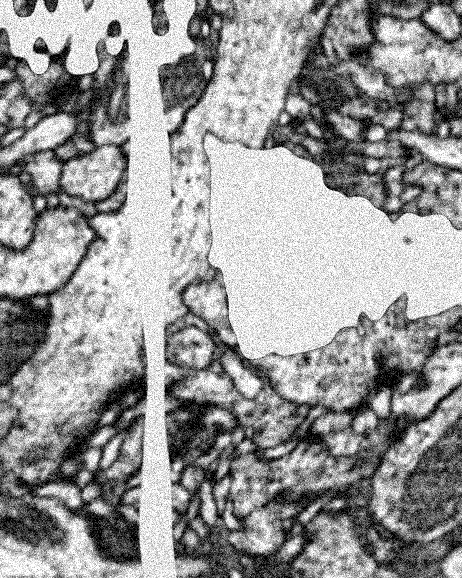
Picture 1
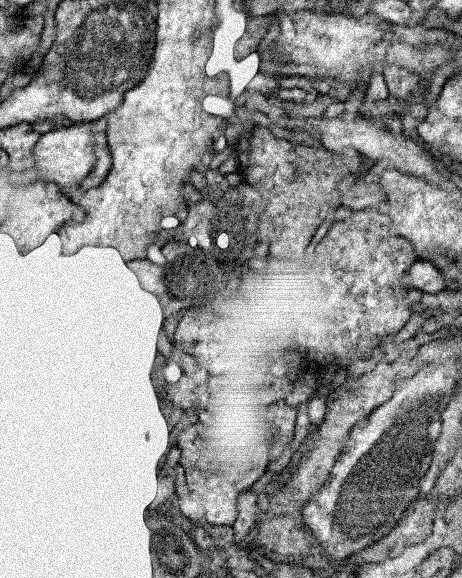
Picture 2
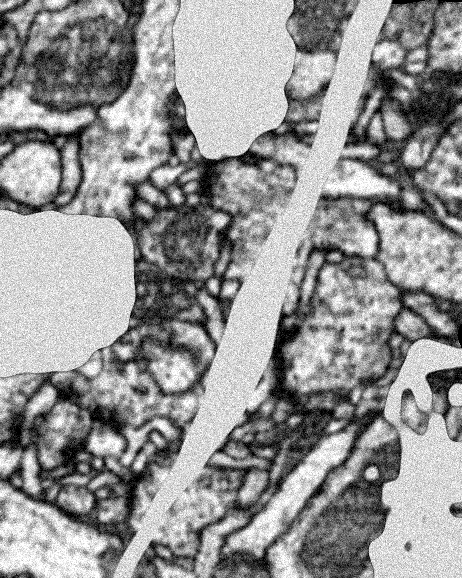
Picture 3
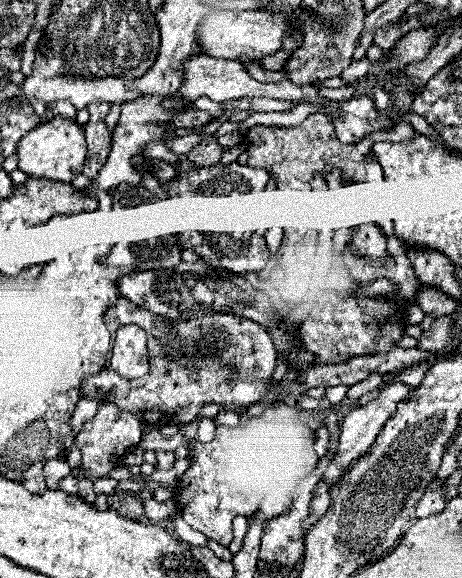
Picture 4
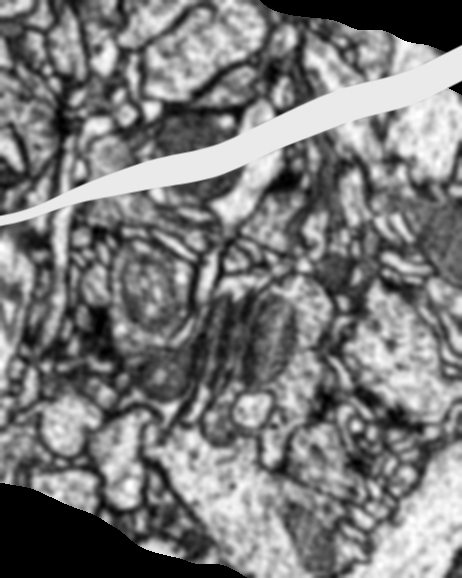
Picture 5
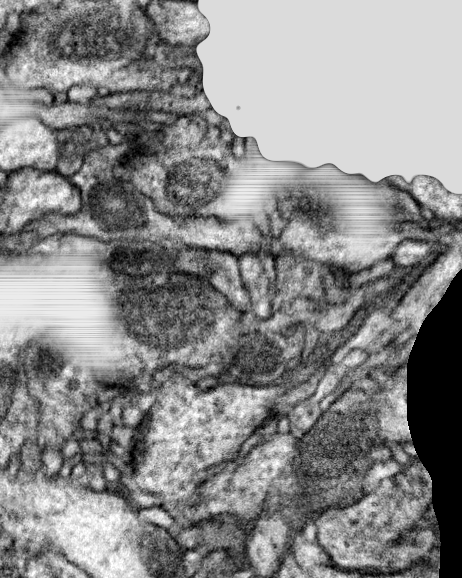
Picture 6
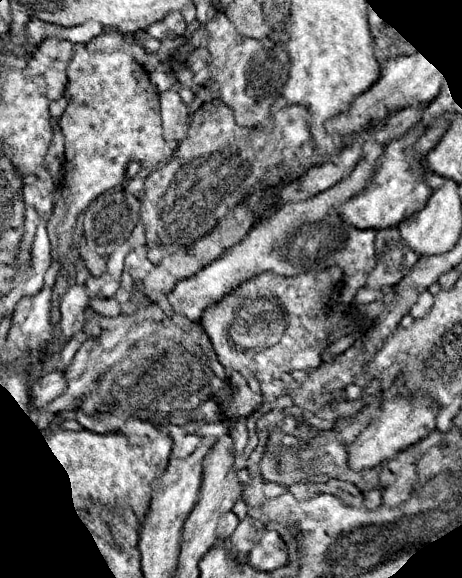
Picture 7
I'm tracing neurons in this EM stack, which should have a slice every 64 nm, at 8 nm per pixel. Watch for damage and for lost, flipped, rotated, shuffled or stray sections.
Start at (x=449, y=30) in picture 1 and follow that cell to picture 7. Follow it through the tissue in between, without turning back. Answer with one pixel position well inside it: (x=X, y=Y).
(x=268, y=553)

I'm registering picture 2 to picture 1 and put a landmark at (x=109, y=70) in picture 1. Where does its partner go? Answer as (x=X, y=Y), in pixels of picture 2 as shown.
(x=71, y=47)

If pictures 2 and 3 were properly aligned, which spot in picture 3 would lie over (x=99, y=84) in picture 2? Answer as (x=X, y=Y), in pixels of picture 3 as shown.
(x=72, y=99)

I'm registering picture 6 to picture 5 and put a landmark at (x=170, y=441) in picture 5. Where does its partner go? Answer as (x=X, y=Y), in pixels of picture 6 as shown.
(x=55, y=235)

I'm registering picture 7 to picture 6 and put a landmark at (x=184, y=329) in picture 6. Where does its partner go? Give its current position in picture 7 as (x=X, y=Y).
(x=177, y=192)

